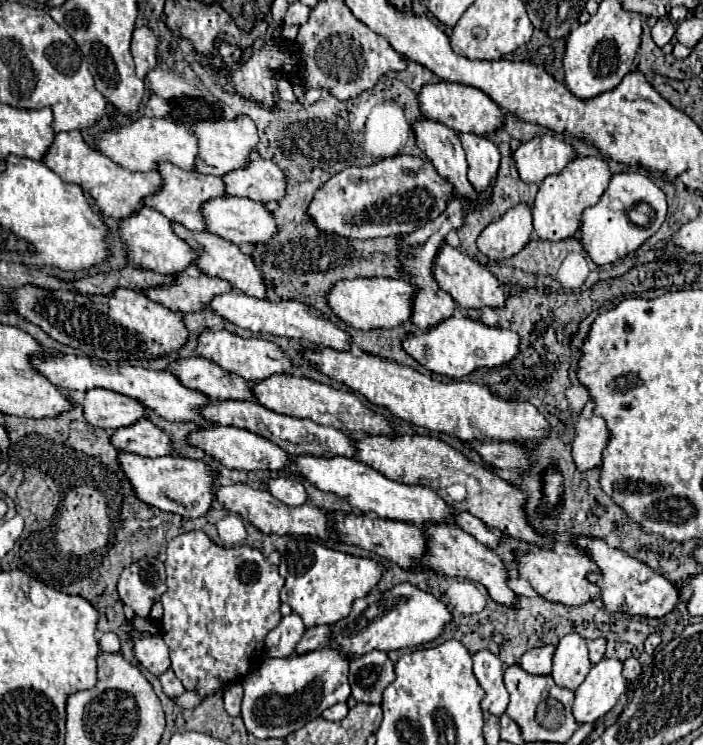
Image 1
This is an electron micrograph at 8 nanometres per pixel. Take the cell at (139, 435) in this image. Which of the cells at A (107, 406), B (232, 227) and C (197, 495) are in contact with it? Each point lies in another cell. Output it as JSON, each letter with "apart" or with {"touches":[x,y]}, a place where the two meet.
{"A":{"touches":[129,424]},"B":"apart","C":{"touches":[144,455]}}

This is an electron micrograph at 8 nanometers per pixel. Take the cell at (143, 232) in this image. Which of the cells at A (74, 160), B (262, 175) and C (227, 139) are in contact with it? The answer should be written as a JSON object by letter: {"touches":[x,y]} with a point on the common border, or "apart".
{"A":{"touches":[132,213]},"B":"apart","C":"apart"}

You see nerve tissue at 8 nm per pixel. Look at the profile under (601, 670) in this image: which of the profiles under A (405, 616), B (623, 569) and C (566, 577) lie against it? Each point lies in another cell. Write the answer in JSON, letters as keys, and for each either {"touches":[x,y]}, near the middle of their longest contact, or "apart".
{"A":"apart","B":"apart","C":"apart"}

